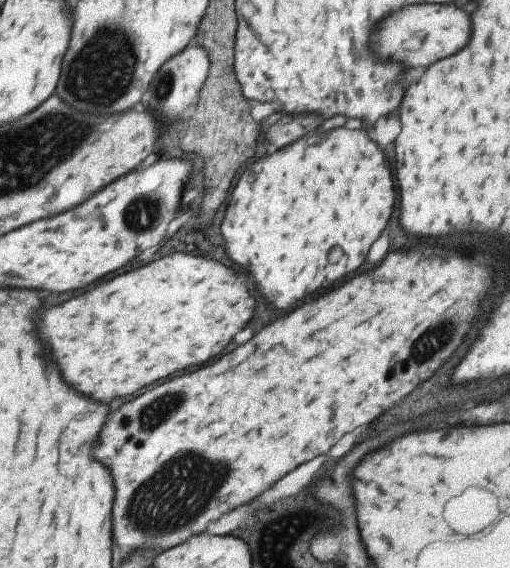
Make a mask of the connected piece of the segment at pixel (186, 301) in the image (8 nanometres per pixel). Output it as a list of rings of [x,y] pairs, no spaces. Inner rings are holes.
[[[176,253],[176,255],[168,255],[162,257],[160,261],[152,261],[144,267],[132,269],[128,273],[116,275],[114,279],[106,281],[106,283],[98,283],[94,289],[50,309],[40,321],[38,321],[38,331],[44,337],[54,361],[58,363],[58,367],[64,371],[64,379],[72,385],[78,387],[78,391],[82,391],[84,395],[92,395],[96,401],[100,403],[110,403],[112,399],[118,397],[130,397],[136,391],[160,381],[160,379],[168,379],[174,373],[182,373],[190,367],[198,367],[204,365],[204,361],[210,361],[214,357],[218,357],[222,353],[222,349],[226,349],[226,345],[234,339],[234,335],[238,331],[242,331],[246,327],[246,323],[254,317],[254,297],[250,295],[250,289],[244,283],[244,275],[232,271],[230,267],[224,267],[220,261],[214,261],[210,257],[202,257],[202,255],[190,255],[190,253]]]

